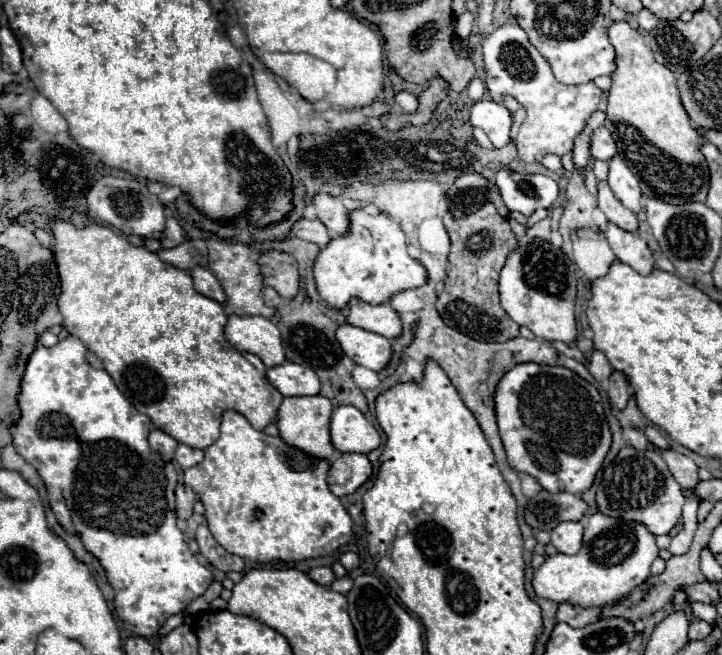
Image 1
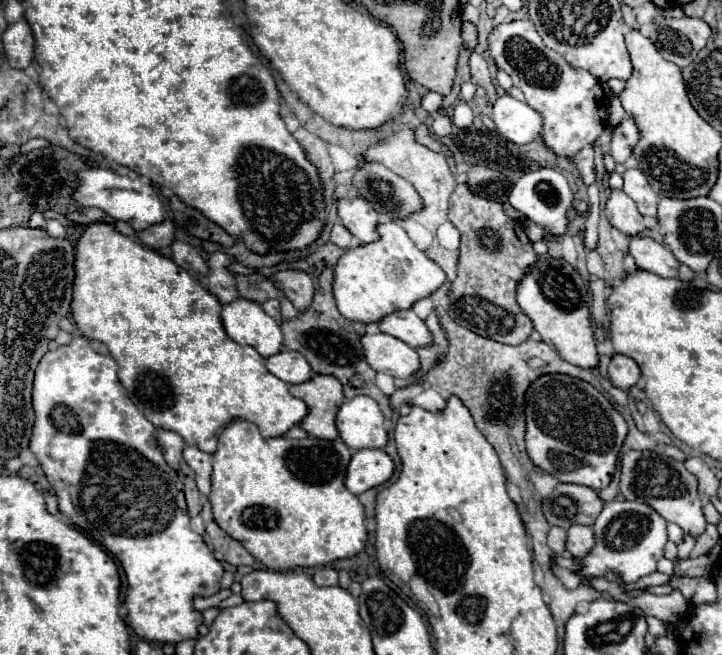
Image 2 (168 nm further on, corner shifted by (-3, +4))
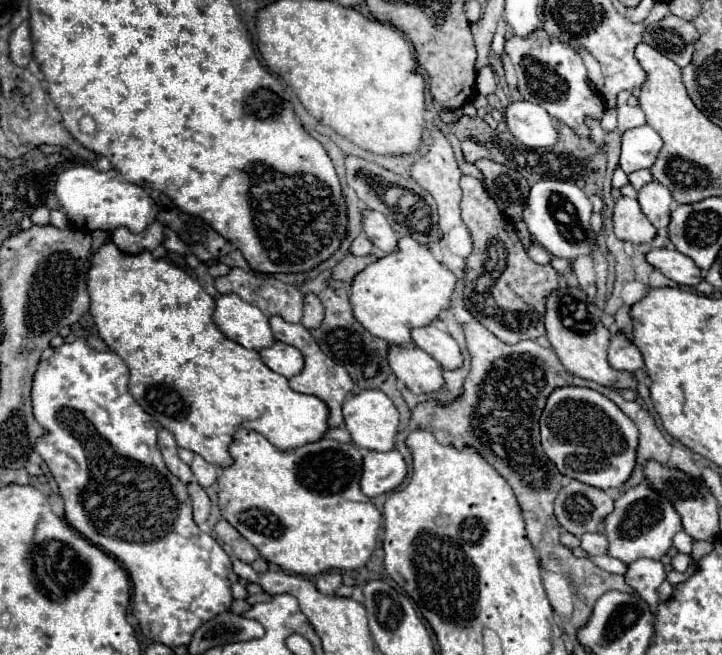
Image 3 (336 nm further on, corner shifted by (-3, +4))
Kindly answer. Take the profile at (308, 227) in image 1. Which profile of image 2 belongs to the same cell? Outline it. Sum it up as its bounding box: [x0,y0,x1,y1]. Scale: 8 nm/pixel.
[330,222,352,248]

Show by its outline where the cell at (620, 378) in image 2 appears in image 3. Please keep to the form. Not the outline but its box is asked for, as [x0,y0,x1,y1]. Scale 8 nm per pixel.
[608,332,644,372]

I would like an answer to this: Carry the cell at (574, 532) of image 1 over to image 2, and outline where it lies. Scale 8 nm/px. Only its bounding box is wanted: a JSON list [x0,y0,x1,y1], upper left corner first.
[566,524,594,558]

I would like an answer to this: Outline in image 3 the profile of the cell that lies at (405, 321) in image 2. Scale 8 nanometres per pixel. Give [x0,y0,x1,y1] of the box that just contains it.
[412,324,464,370]

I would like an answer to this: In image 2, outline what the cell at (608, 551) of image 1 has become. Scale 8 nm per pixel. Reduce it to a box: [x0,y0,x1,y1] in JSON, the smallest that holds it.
[574,500,666,586]

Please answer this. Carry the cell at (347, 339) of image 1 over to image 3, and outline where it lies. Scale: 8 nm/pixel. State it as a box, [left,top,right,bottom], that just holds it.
[388,346,444,394]

